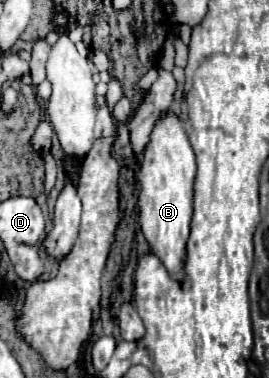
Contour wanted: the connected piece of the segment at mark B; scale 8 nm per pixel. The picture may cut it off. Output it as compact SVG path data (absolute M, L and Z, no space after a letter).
M165 111L157 119L151 131L151 139L143 153L141 169L137 175L137 213L151 251L157 253L157 257L161 257L169 273L173 273L173 277L177 279L181 279L185 243L189 237L189 223L193 215L193 181L195 155L189 145L183 123L175 113Z

